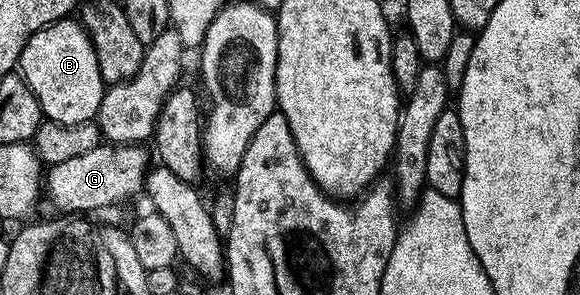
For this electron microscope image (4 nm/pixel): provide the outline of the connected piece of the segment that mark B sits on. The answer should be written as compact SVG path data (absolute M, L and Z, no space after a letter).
M79 19L55 20L50 26L35 32L30 38L30 42L26 42L26 46L22 50L18 71L30 86L30 90L34 90L40 111L47 119L59 124L81 124L99 117L106 85L98 70L98 58L88 37L88 31L85 30Z

